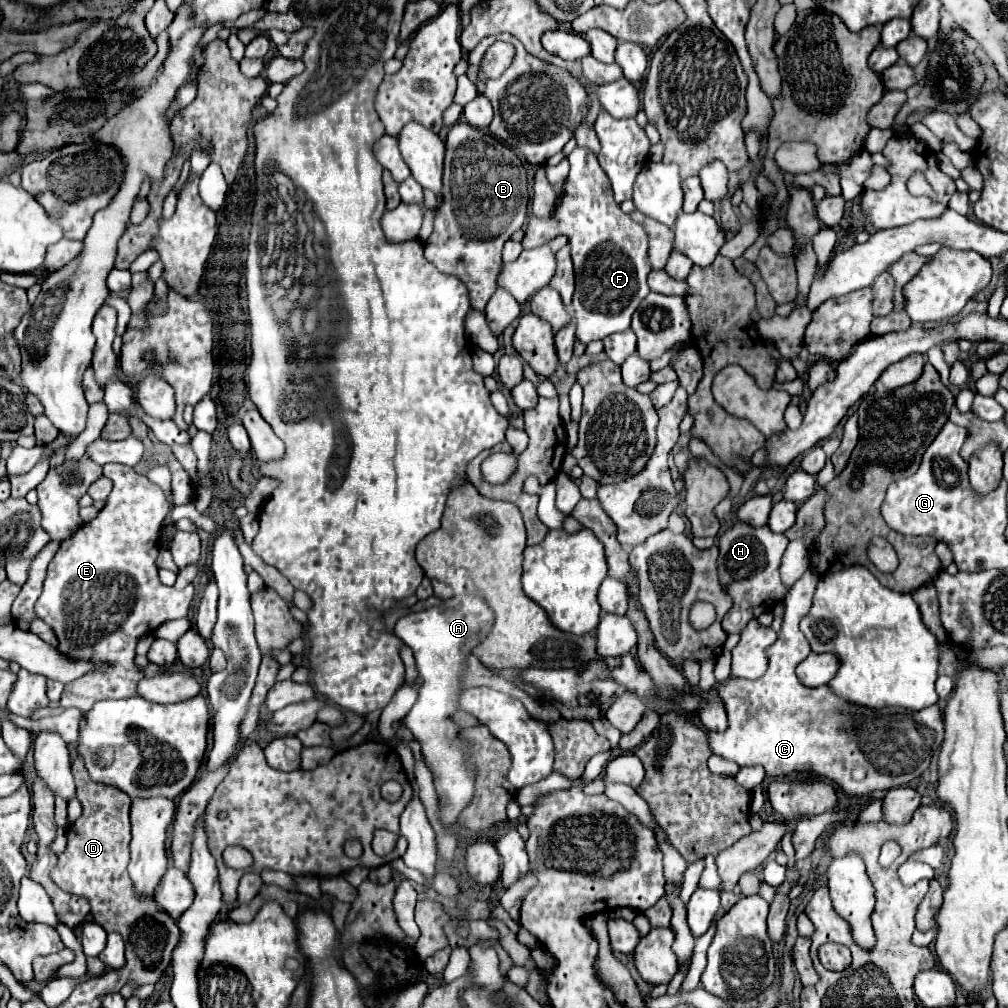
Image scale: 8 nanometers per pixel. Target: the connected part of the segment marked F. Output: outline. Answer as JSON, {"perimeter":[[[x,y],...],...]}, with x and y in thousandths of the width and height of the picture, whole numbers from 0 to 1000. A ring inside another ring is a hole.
{"perimeter":[[[573,145],[565,151],[563,159],[565,173],[562,177],[560,194],[552,202],[552,210],[544,218],[526,214],[518,244],[532,246],[548,234],[563,234],[571,270],[571,290],[567,298],[573,321],[571,335],[577,341],[585,341],[625,325],[627,312],[645,290],[641,274],[647,268],[647,262],[643,258],[641,226],[615,208],[615,202],[607,196],[607,185],[603,185],[603,175],[595,167],[593,157],[583,147]]]}

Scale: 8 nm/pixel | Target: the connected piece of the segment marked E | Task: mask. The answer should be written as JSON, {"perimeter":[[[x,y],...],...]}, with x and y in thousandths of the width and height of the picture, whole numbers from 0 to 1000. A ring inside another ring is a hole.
{"perimeter":[[[107,460],[107,462],[103,462],[103,472],[113,478],[113,484],[111,484],[111,488],[109,488],[109,492],[107,492],[105,502],[97,508],[97,512],[95,512],[91,518],[85,518],[83,522],[79,522],[71,534],[67,534],[67,536],[63,536],[63,538],[60,540],[60,546],[56,548],[56,552],[52,554],[52,558],[48,560],[48,571],[46,571],[46,577],[44,577],[44,587],[42,587],[42,591],[38,593],[38,597],[36,597],[36,611],[38,611],[40,615],[44,615],[44,617],[54,625],[54,629],[56,629],[56,633],[58,633],[58,637],[60,637],[60,639],[58,639],[60,649],[63,649],[65,653],[95,657],[95,663],[93,663],[91,667],[83,669],[83,671],[81,671],[79,675],[75,675],[75,677],[65,679],[65,681],[63,681],[63,687],[62,687],[62,692],[60,692],[60,700],[62,700],[62,702],[77,702],[81,708],[87,706],[87,704],[91,704],[91,700],[93,700],[97,694],[129,692],[129,690],[135,688],[135,679],[137,679],[137,675],[143,673],[143,671],[139,669],[139,663],[137,663],[135,657],[133,657],[137,635],[139,635],[143,629],[153,627],[159,619],[163,619],[163,617],[167,617],[167,615],[175,615],[175,613],[187,611],[187,603],[188,603],[193,587],[192,579],[188,579],[186,583],[183,583],[183,585],[175,585],[175,583],[163,581],[163,579],[157,575],[157,563],[155,563],[155,560],[153,560],[153,556],[155,556],[155,544],[157,544],[155,538],[157,538],[157,530],[159,530],[159,524],[161,524],[161,516],[165,514],[165,510],[167,510],[167,506],[169,506],[169,500],[167,500],[167,496],[165,496],[165,492],[163,492],[163,488],[161,488],[161,484],[155,482],[153,478],[149,478],[145,472],[135,470],[131,464],[121,462],[121,460]]]}

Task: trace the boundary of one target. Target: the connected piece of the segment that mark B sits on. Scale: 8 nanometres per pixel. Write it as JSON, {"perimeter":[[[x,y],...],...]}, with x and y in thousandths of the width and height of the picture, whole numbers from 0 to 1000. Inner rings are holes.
{"perimeter":[[[452,121],[442,137],[442,159],[440,159],[440,187],[438,187],[438,202],[431,216],[431,230],[421,242],[421,254],[435,268],[442,272],[454,274],[464,290],[470,308],[480,308],[482,300],[492,288],[492,272],[498,264],[498,244],[508,234],[508,230],[516,228],[522,220],[524,208],[524,177],[522,167],[512,151],[508,151],[500,141],[488,137],[486,133],[466,125],[464,121]]]}

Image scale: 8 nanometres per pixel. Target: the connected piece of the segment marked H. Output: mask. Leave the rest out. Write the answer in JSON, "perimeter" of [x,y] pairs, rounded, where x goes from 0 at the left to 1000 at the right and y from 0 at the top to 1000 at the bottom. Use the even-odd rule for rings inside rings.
{"perimeter":[[[730,518],[714,532],[712,569],[718,579],[718,585],[728,595],[728,601],[722,605],[722,609],[716,615],[716,623],[720,629],[736,627],[744,615],[752,613],[758,607],[764,607],[772,597],[780,593],[784,581],[778,581],[774,573],[774,560],[782,538],[784,536],[778,530],[768,530],[762,522],[748,524],[738,518]],[[726,567],[736,567],[736,569],[728,571]]]}

